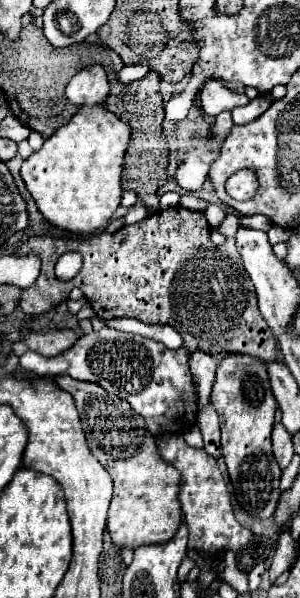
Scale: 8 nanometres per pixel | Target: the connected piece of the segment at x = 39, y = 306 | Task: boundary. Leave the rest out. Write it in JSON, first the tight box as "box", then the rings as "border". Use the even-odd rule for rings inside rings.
{"box":[17,206,279,362],"border":[[[173,206],[167,210],[157,210],[149,214],[149,218],[123,226],[115,233],[99,230],[87,238],[27,238],[17,248],[17,254],[39,254],[41,256],[41,274],[37,282],[21,292],[21,310],[29,316],[39,316],[47,312],[51,306],[67,300],[69,292],[77,286],[83,290],[85,298],[91,302],[91,308],[101,320],[109,318],[135,318],[145,324],[171,324],[183,338],[183,348],[189,352],[201,350],[211,354],[231,354],[241,352],[249,356],[257,356],[263,362],[277,362],[279,348],[273,340],[273,334],[263,320],[257,296],[251,278],[243,268],[241,254],[237,252],[235,240],[225,240],[221,246],[215,246],[209,238],[209,224],[203,212],[193,212],[183,206]],[[65,252],[79,252],[83,256],[81,272],[69,280],[57,280],[55,262]]]}

